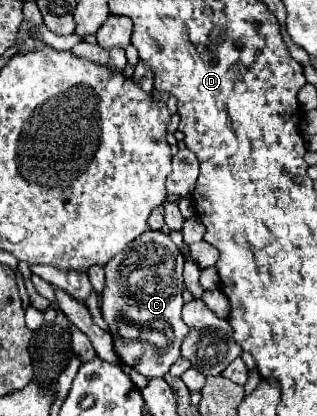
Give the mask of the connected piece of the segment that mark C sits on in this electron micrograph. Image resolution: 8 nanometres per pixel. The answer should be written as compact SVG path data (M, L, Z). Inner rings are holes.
M146 230L126 250L116 254L106 266L106 290L102 292L102 316L110 326L114 350L120 360L136 368L146 378L164 376L180 358L180 344L188 334L188 326L180 318L184 256L162 230ZM120 322L132 326L132 332L120 328Z

